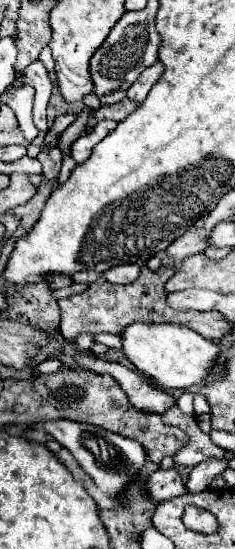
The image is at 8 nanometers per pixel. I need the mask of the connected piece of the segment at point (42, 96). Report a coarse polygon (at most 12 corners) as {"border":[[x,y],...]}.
{"border":[[41,60],[29,64],[17,80],[35,88],[33,122],[49,130],[45,108],[53,90]]}

